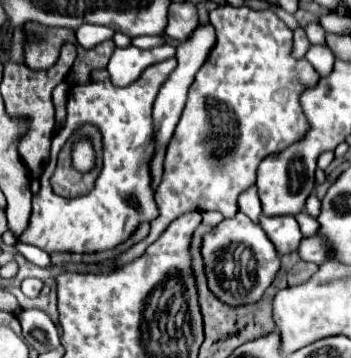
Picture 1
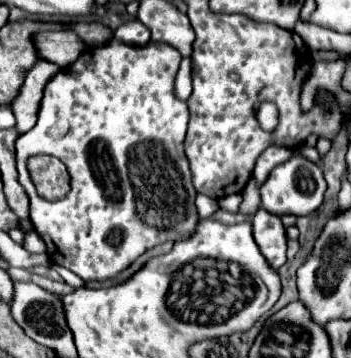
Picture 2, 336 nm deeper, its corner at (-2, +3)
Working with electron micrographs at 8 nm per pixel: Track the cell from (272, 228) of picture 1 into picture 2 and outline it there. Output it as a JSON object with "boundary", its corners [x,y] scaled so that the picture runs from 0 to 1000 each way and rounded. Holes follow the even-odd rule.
{"boundary":[[[738,581],[738,592],[721,603],[721,665],[744,698],[749,715],[761,715],[761,732],[795,754],[812,737],[812,698],[818,698],[818,654],[812,631],[801,626],[801,609]]]}

